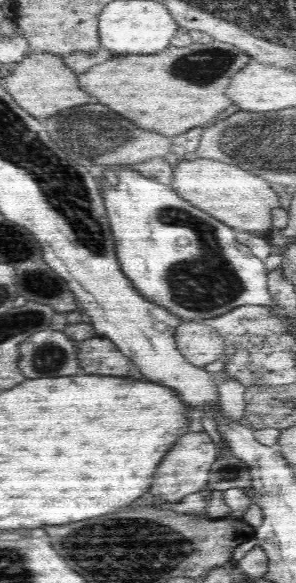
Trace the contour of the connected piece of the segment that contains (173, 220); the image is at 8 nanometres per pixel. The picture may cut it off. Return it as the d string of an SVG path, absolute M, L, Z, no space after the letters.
M120 166L115 174L118 177L117 185L108 183L98 174L100 182L99 190L100 193L103 194L103 202L107 209L110 229L112 230L112 237L114 238L114 245L116 246L116 255L118 256L122 272L126 274L128 281L132 282L134 288L136 288L146 300L150 300L151 302L154 302L154 304L166 308L168 312L172 312L172 314L180 317L184 322L218 317L241 305L267 305L268 307L272 305L272 295L270 295L270 291L268 291L267 282L267 273L269 271L266 270L263 260L256 257L249 247L242 245L236 240L236 230L233 227L224 225L224 223L216 219L216 217L212 217L212 215L184 200L184 198L176 193L176 190L172 188L172 185L166 185L160 183L160 181L148 178L138 172L138 170L130 168L130 166Z

